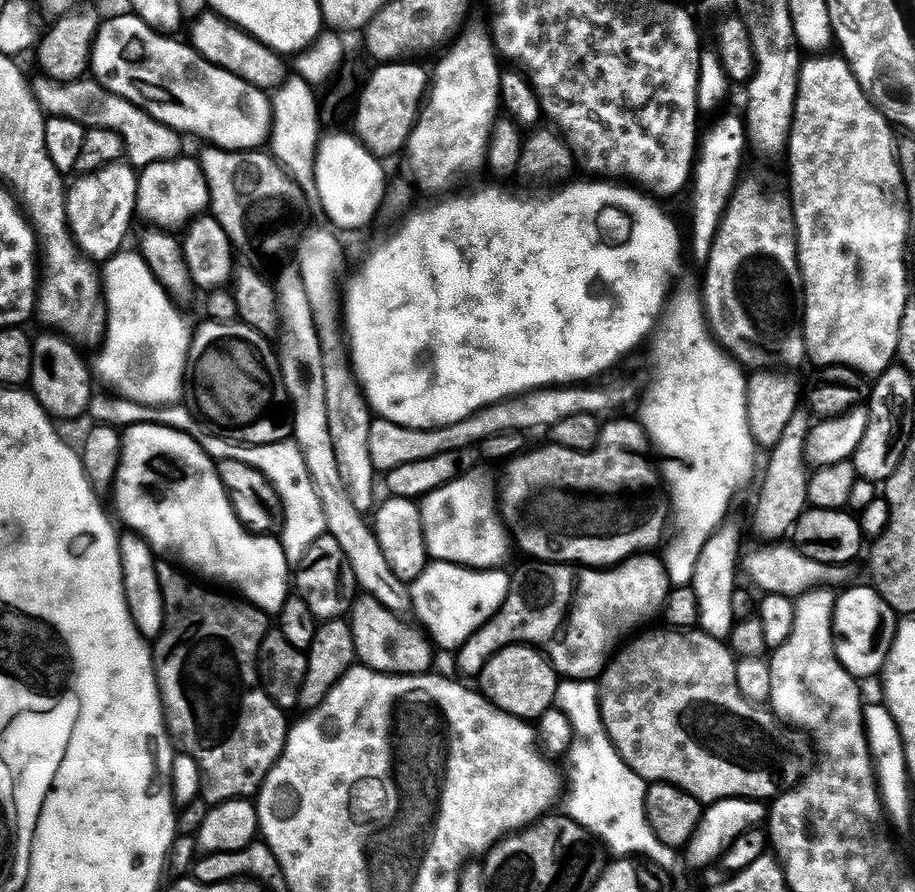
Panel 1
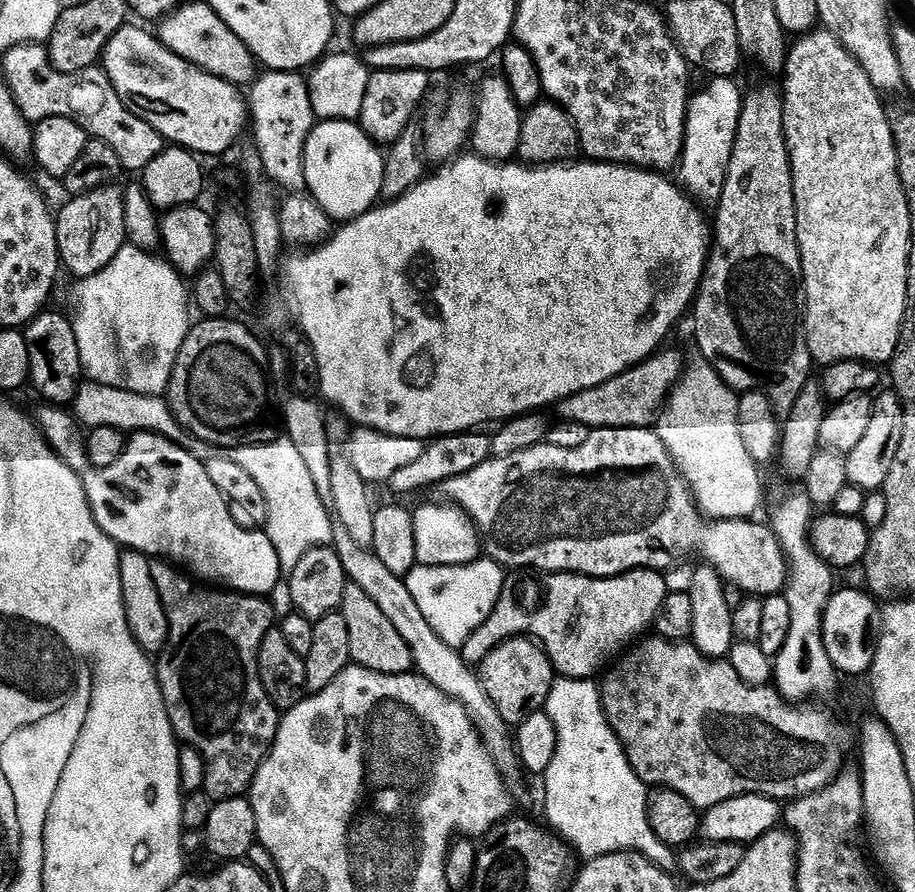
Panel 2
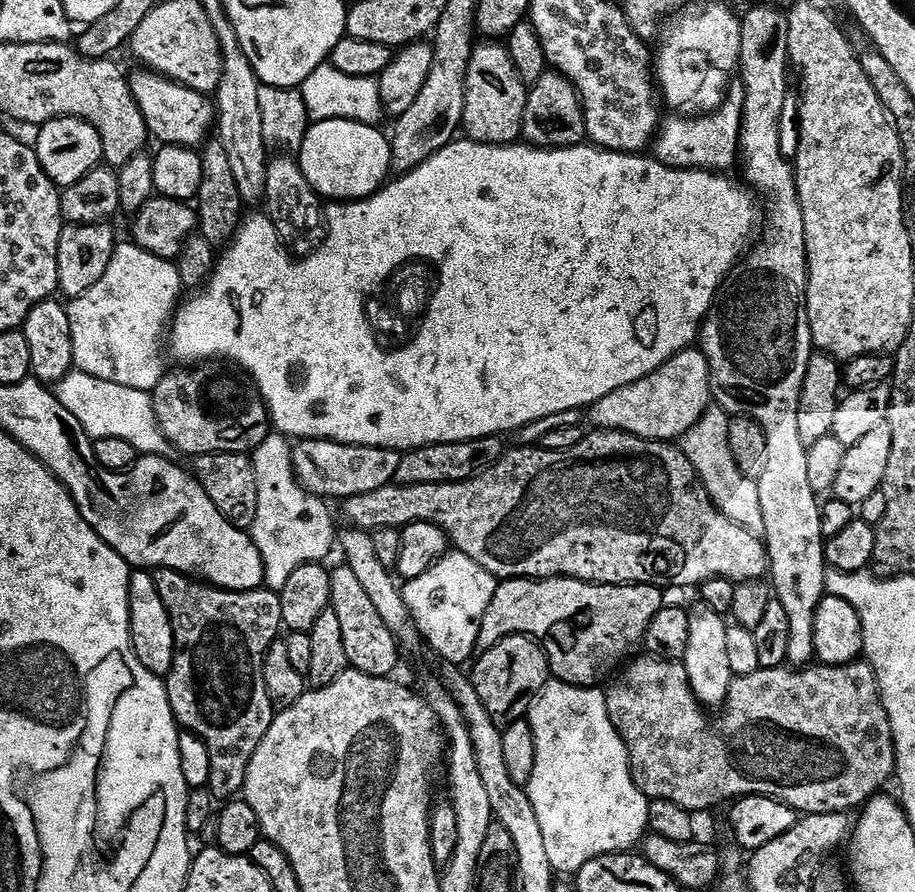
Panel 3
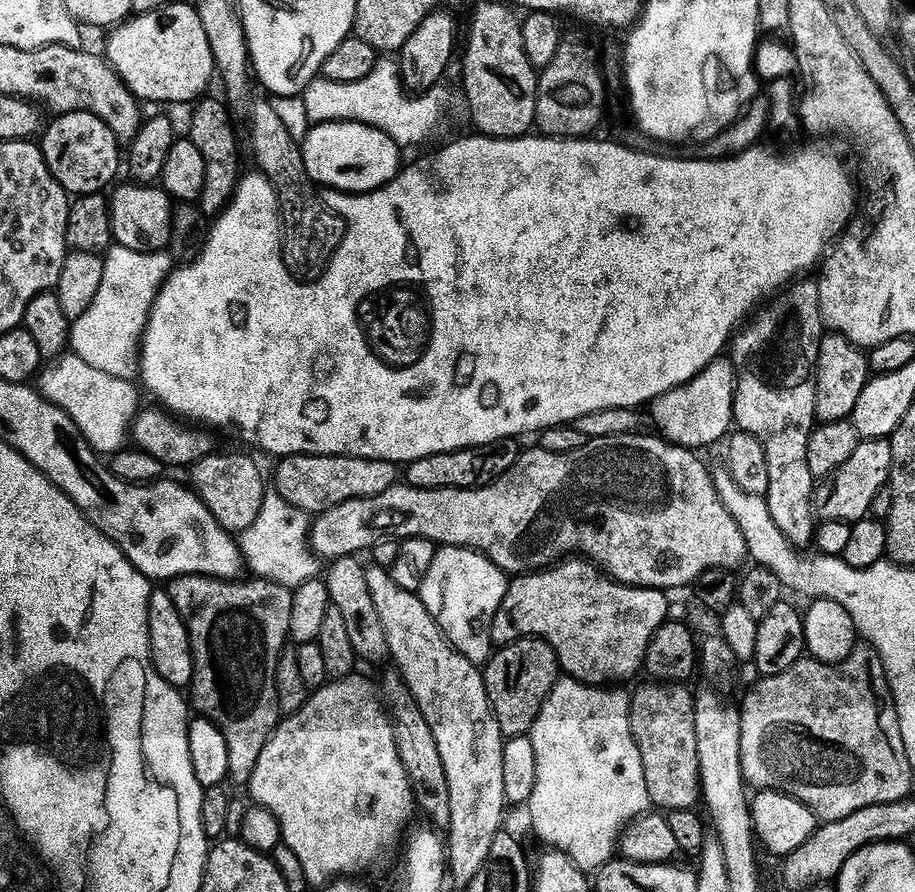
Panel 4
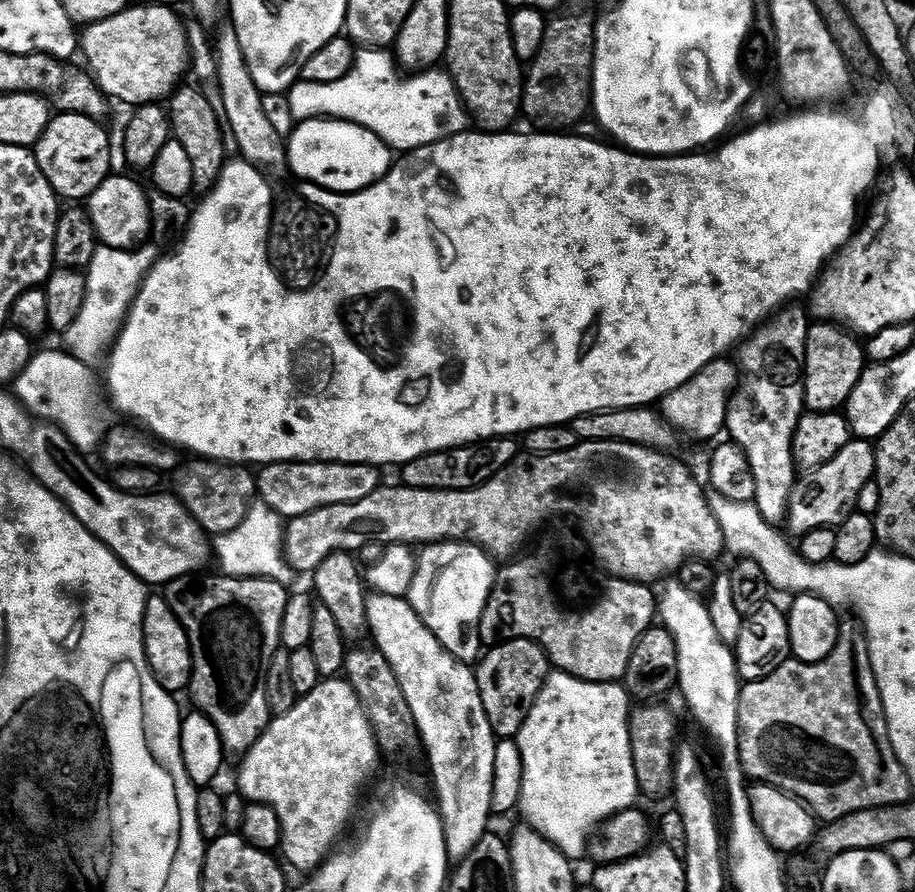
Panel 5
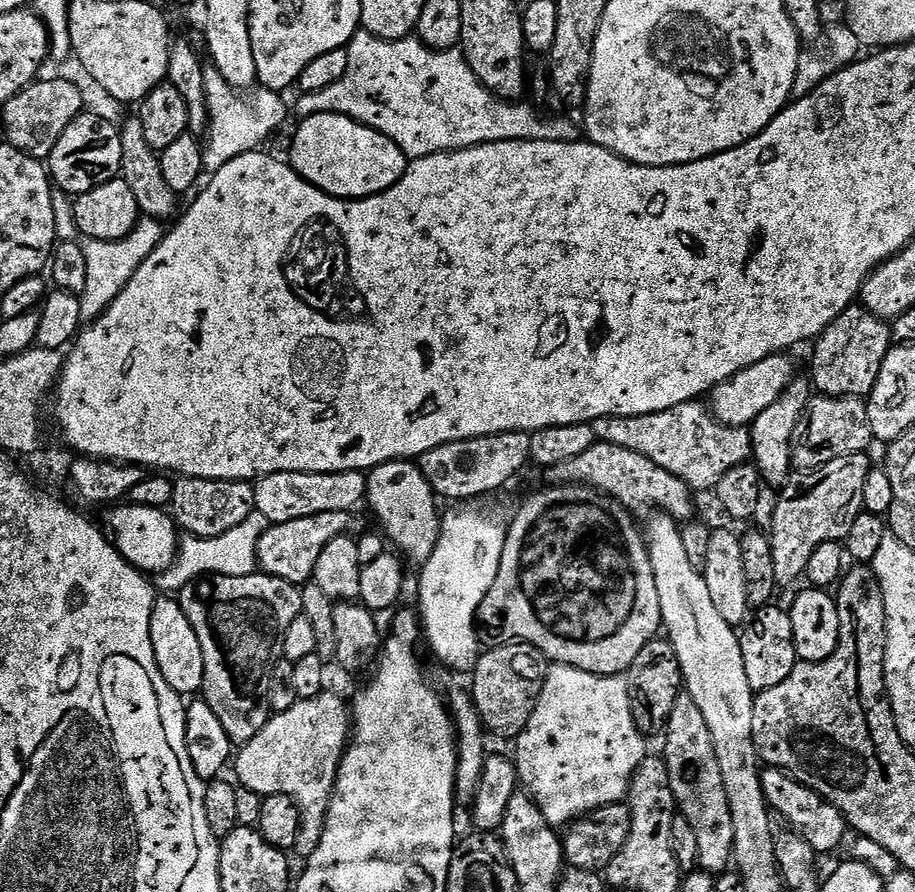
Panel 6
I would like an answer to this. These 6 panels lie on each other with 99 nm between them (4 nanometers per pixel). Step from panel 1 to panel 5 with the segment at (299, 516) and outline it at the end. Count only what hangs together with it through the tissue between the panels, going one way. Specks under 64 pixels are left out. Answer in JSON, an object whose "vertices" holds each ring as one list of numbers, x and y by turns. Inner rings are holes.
{"vertices":[[67,350,61,352,37,351,30,366,14,382,14,395,37,421,63,430,70,442,85,454,99,449,102,444,102,431,96,421,96,376,89,365,82,363,77,356],[260,502,253,507,249,516,244,519,238,530,215,537,214,556,220,559,219,571,226,576,241,578,263,578,276,580,285,586,291,585,294,573,288,560,284,557,285,517,278,515,270,506]]}

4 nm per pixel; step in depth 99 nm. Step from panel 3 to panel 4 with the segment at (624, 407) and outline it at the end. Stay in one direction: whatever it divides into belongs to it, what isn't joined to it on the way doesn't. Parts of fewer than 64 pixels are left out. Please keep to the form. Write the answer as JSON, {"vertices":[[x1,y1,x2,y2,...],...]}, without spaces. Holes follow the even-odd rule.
{"vertices":[[713,362,704,369,703,372,697,373,687,383,679,387,670,389,664,396,659,396,652,400,650,410,652,410,652,420,657,424,659,435,663,439,680,445,681,448,689,450,701,450,707,444,716,444,729,435,733,427,732,419,732,395,735,392,734,372,727,363]]}

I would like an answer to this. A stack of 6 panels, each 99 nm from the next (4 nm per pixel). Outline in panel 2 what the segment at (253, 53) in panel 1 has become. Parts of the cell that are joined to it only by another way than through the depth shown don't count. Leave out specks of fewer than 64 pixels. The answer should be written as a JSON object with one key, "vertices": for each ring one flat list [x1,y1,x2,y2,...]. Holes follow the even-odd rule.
{"vertices":[[207,2,181,3,176,11,159,21,158,28,160,41,174,54,186,58,186,62,237,86,248,86,256,80,256,57,242,42,242,38,238,38,238,34,234,34,234,30,230,30,230,26,222,22,222,18]]}

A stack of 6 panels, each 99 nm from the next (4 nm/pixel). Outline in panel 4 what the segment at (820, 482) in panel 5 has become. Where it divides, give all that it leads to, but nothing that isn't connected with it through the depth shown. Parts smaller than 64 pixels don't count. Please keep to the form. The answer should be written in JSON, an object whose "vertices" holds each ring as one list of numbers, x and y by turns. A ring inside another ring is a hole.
{"vertices":[[888,438,864,440,850,454,850,459,827,482,819,485,814,496,814,512,821,521,841,520,848,525,865,519,880,491,889,487,892,479,892,441]]}

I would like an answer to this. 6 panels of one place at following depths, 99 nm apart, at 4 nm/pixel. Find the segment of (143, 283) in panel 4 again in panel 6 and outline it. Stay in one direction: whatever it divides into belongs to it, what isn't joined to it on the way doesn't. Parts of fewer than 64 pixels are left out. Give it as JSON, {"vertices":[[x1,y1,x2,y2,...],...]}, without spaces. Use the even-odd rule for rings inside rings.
{"vertices":[[141,218,130,234,121,240,89,240,83,241,86,254,86,290,79,293,82,306,82,321,91,322,108,311,108,305,118,298,118,294,134,278,138,266,154,249,164,241,165,225,159,220]]}

